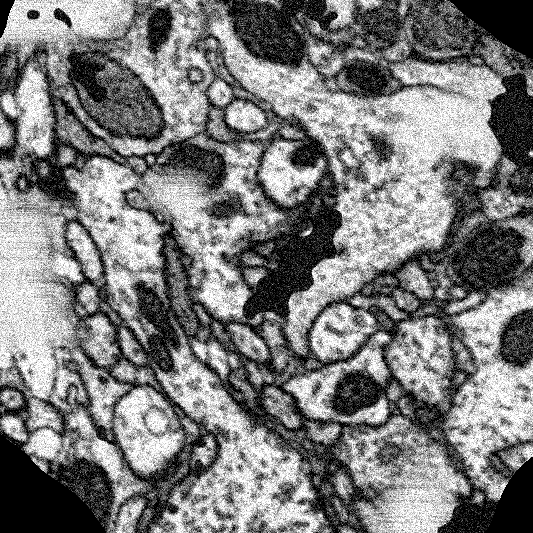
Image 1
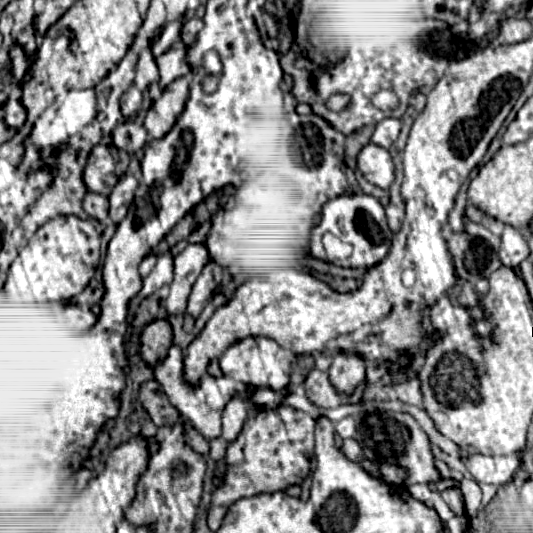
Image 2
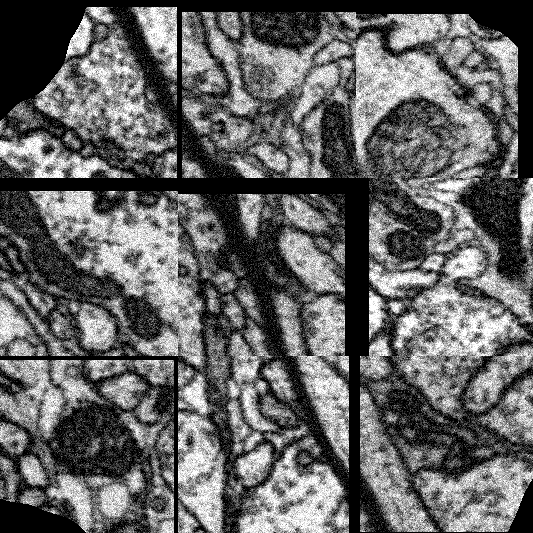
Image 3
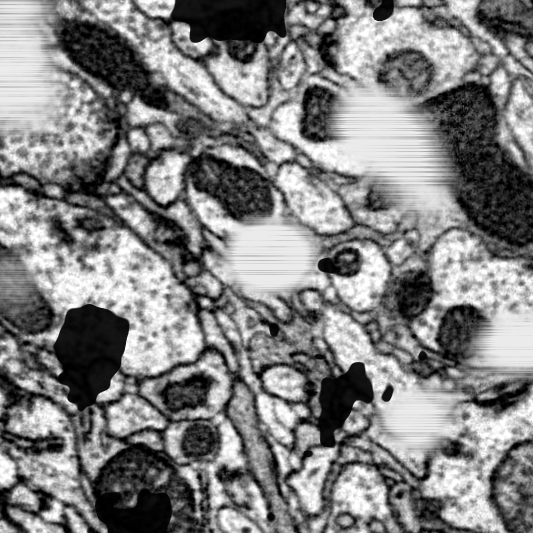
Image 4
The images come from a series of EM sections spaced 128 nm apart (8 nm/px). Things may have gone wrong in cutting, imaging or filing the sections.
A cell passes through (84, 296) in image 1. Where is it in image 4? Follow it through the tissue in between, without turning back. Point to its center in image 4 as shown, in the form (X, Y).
(132, 412)

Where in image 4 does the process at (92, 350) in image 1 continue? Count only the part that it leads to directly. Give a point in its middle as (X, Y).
(152, 438)

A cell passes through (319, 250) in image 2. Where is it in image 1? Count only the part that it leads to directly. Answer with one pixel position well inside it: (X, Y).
(291, 172)

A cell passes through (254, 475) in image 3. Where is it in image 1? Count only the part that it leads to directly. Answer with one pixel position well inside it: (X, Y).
(204, 453)

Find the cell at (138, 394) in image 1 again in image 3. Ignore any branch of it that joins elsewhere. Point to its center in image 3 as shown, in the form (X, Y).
(193, 461)

